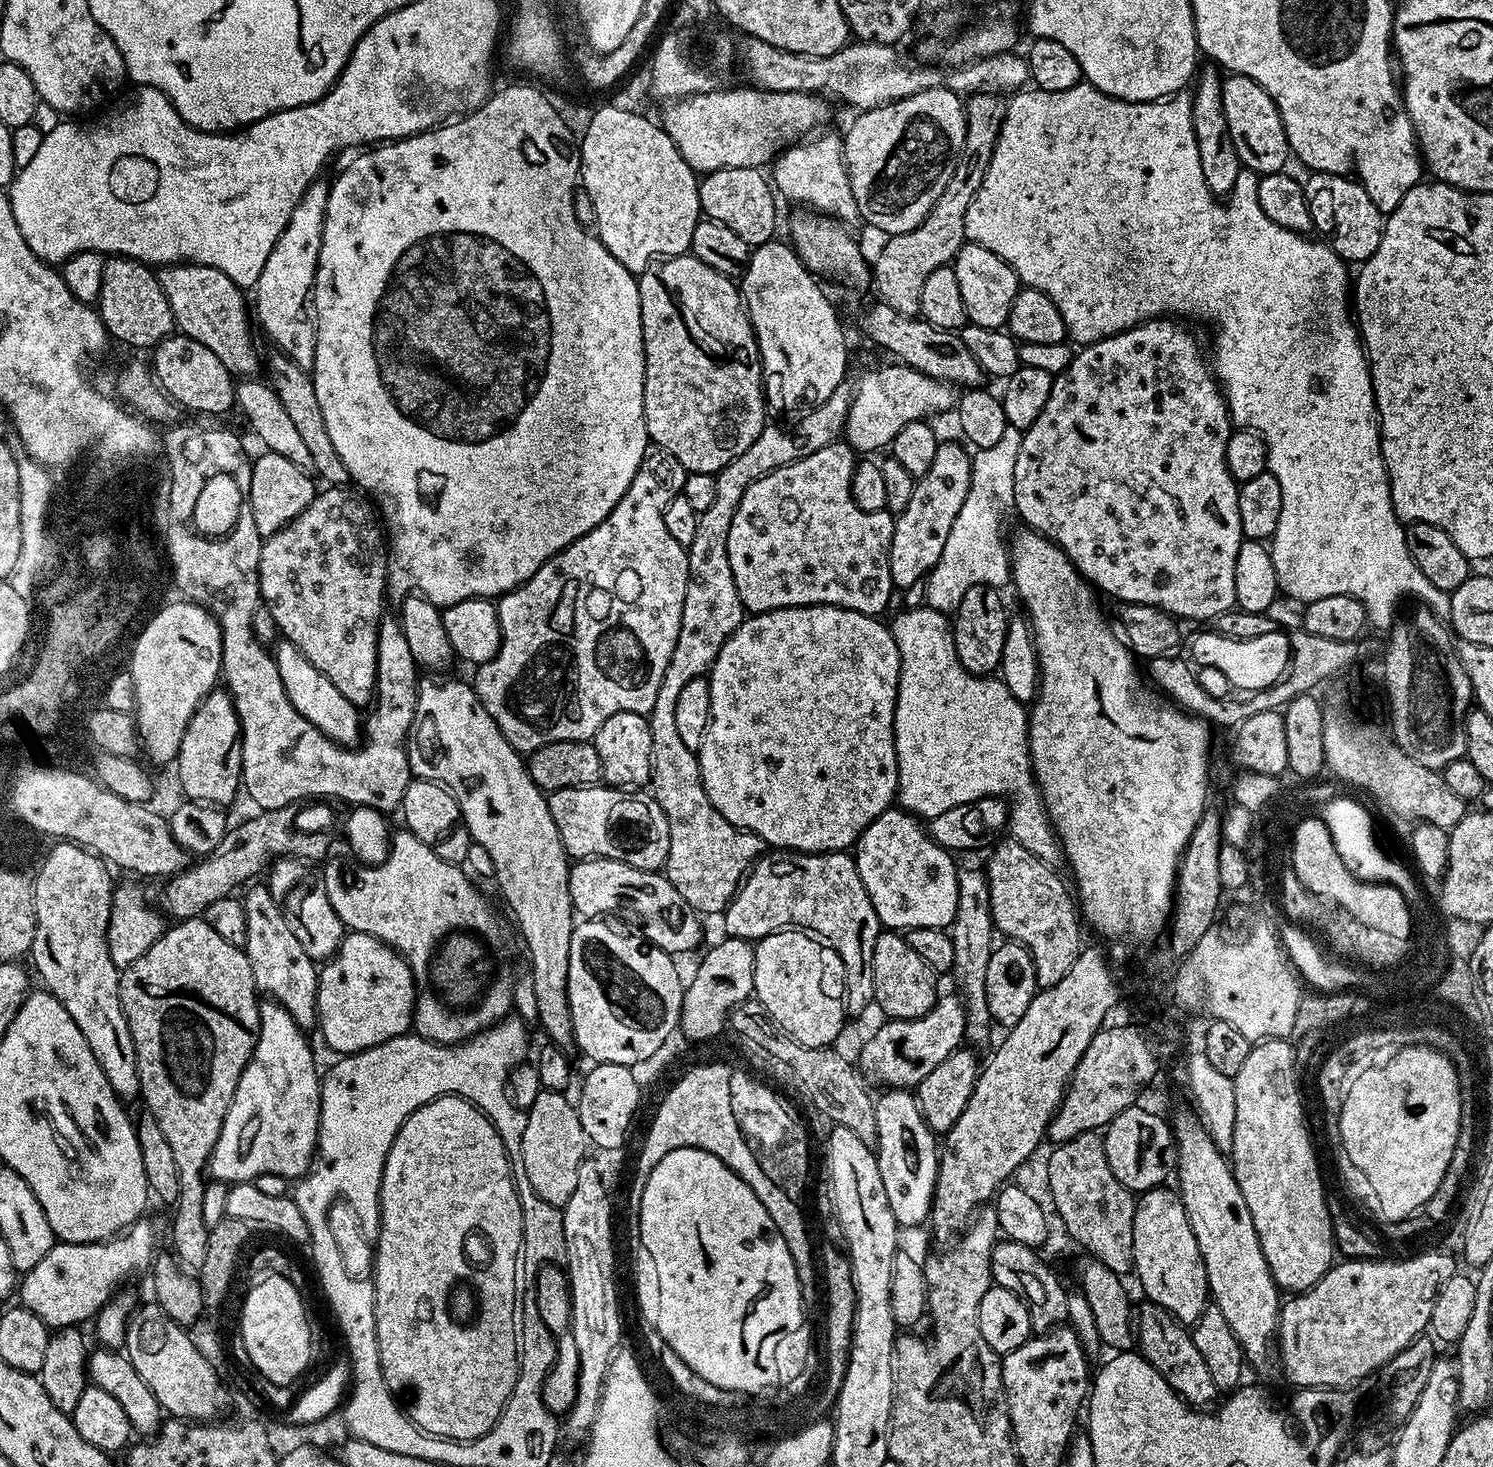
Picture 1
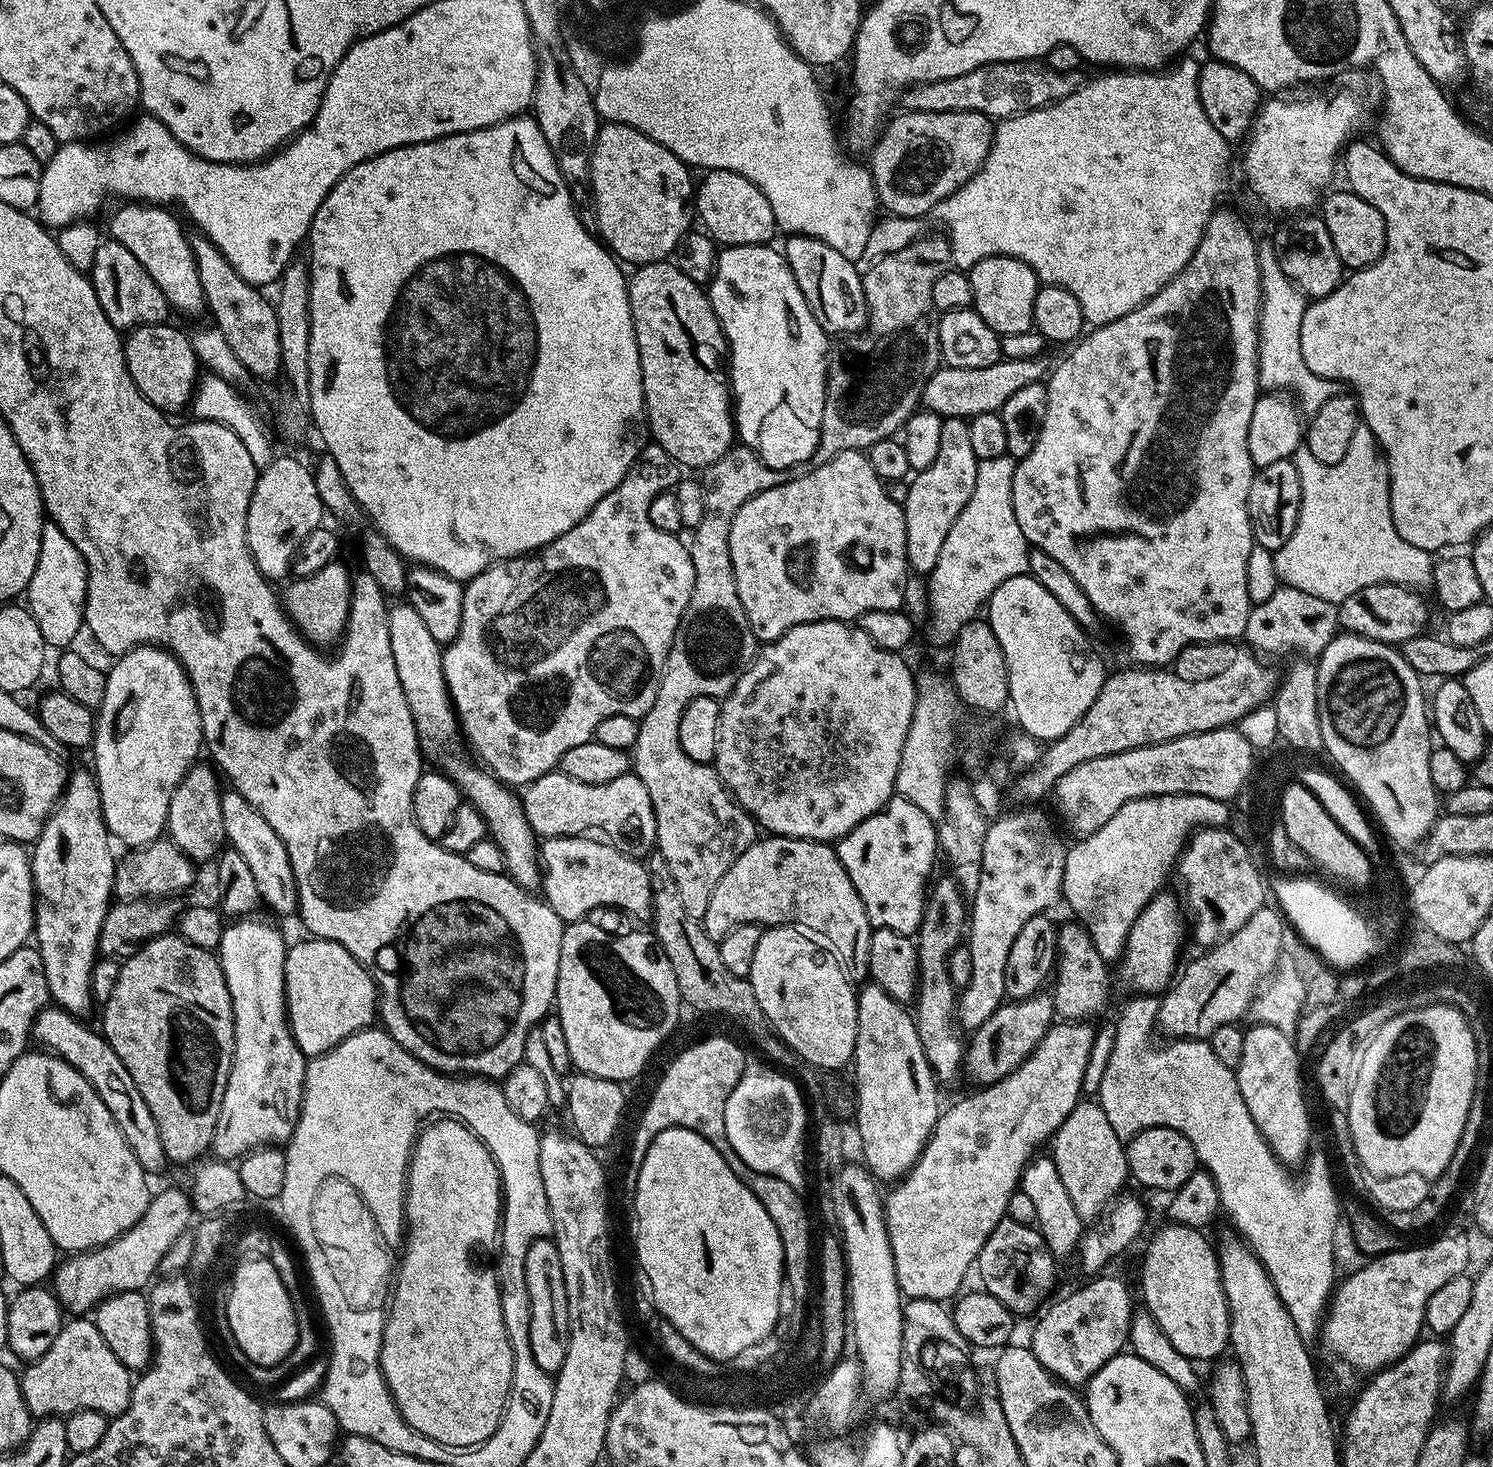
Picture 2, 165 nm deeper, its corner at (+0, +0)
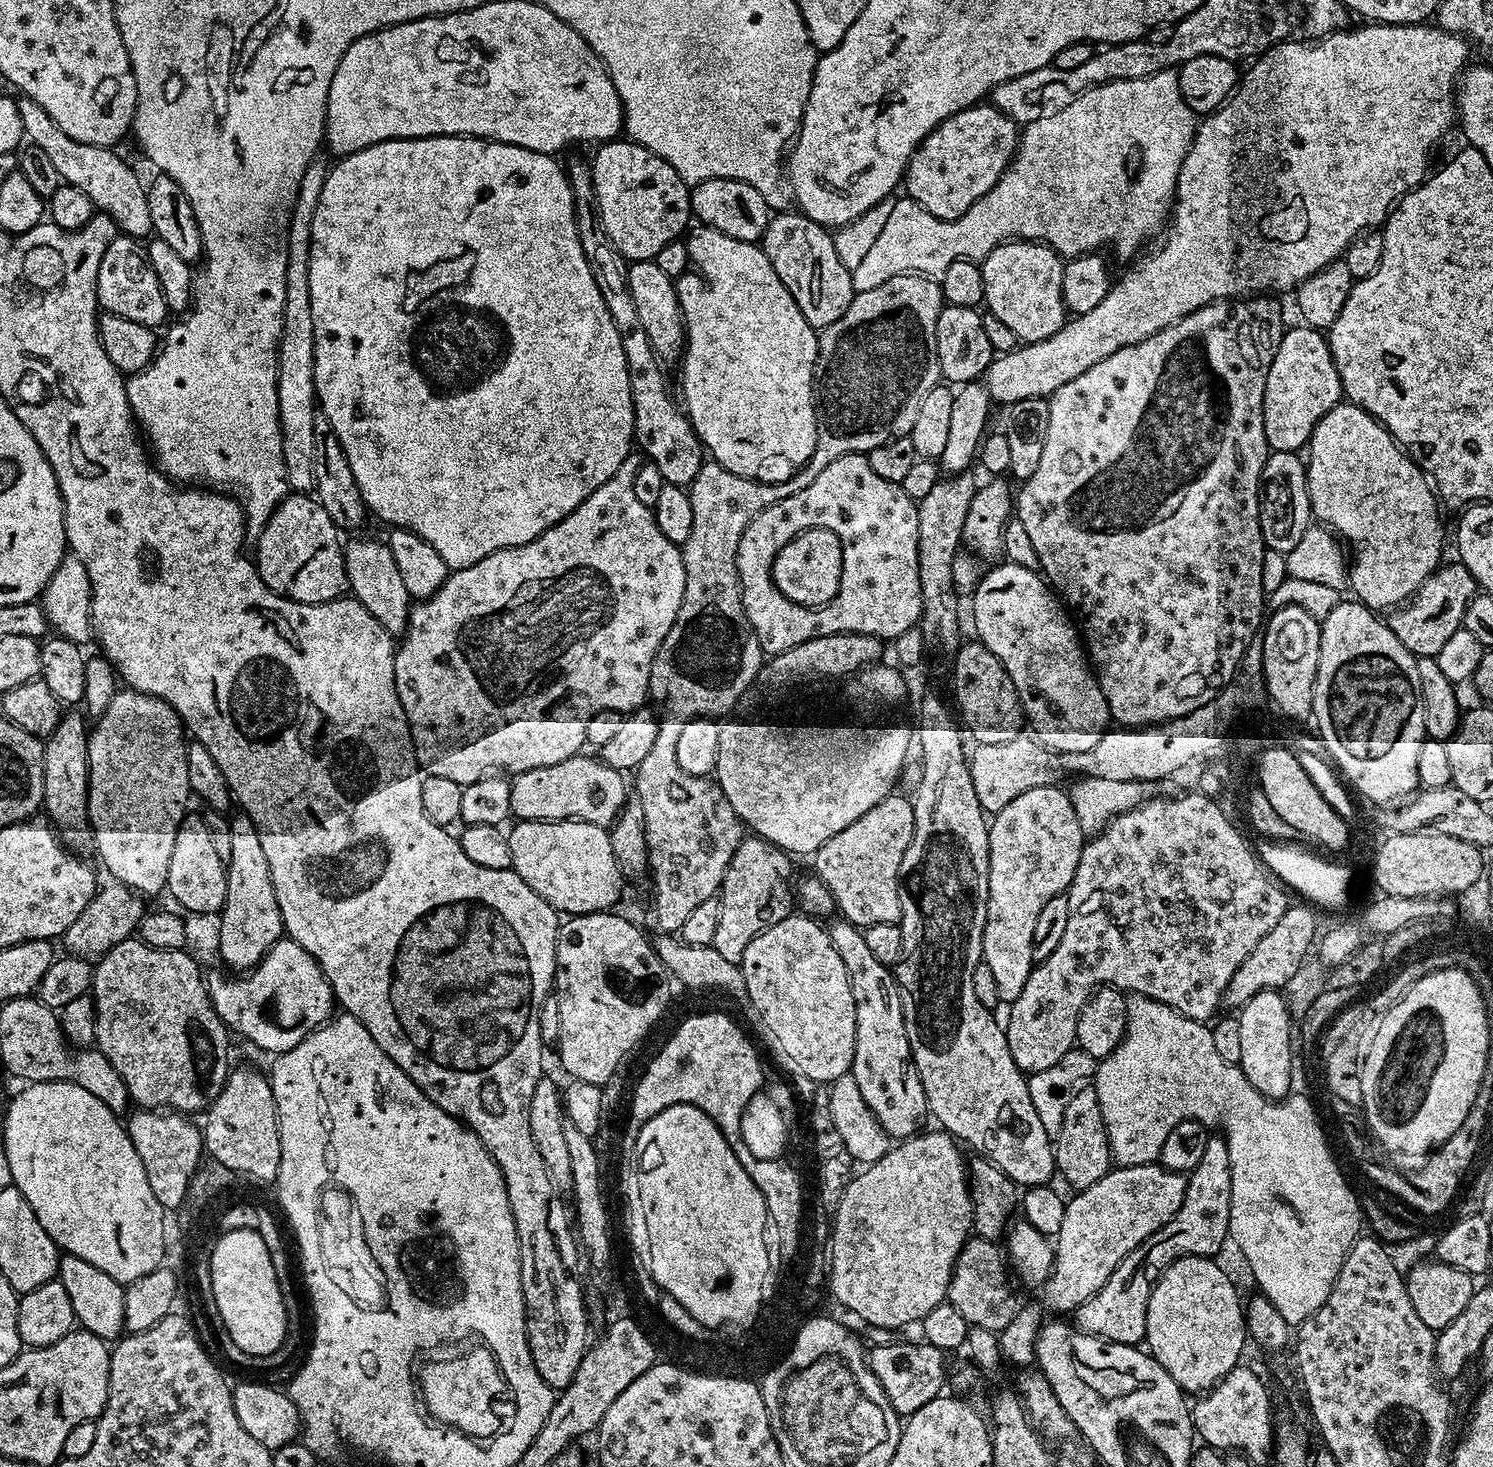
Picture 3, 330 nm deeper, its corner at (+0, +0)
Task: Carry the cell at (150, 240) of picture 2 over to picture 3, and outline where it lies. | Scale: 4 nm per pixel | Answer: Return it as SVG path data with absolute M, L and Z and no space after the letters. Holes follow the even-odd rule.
M20 96L16 101L18 114L22 114L25 137L34 146L46 153L53 166L58 169L61 181L86 194L96 212L104 212L116 223L123 235L133 238L147 237L152 232L150 206L146 203L148 190L145 181L119 156L119 151L102 146L86 146L86 142L74 142L70 134L65 134L58 122L38 106L28 96Z

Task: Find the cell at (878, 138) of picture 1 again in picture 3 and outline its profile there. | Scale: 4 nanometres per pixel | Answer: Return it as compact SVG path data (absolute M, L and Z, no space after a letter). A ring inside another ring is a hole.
M981 102L970 108L963 108L958 114L941 122L916 147L904 172L903 191L908 191L905 192L907 199L917 200L927 212L934 214L939 220L956 220L966 214L966 210L970 210L970 206L974 206L974 202L978 202L982 194L989 192L999 182L1000 175L1007 170L1016 152L1017 143L1018 126L1009 116L992 107L991 103Z

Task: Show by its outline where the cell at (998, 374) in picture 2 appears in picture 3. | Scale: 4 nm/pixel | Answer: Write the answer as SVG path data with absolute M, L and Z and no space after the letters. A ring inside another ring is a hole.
M1368 22L1363 26L1365 28L1349 27L1315 42L1304 42L1308 44L1299 44L1296 38L1289 38L1283 44L1275 44L1268 51L1260 53L1251 61L1252 69L1245 76L1243 73L1235 92L1229 96L1227 102L1216 111L1207 113L1197 123L1192 145L1180 167L1176 199L1170 213L1170 223L1159 241L1160 248L1154 249L1153 252L1145 251L1135 261L1136 268L1130 269L1117 284L1115 281L1106 298L1094 310L1089 310L1081 316L1072 316L1058 331L1050 334L1050 338L1042 342L1021 343L1012 352L997 355L982 377L984 389L988 391L988 396L993 402L1007 406L1014 402L1022 402L1026 398L1042 400L1052 396L1060 387L1066 386L1066 382L1078 378L1078 374L1086 374L1090 366L1102 362L1102 358L1110 358L1110 354L1158 334L1158 330L1186 318L1186 314L1212 304L1215 300L1251 298L1257 294L1280 294L1276 292L1291 293L1302 282L1306 282L1306 278L1341 259L1344 251L1356 241L1360 233L1379 229L1383 225L1398 201L1407 192L1413 192L1419 184L1424 183L1430 172L1428 163L1432 160L1432 151L1439 146L1440 139L1454 128L1454 121L1458 116L1456 85L1460 73L1469 63L1470 44L1463 36L1444 32L1437 26L1428 28L1427 23Z

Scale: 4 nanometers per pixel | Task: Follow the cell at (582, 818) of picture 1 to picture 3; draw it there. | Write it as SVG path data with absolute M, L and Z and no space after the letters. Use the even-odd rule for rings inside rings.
M577 754L566 762L554 762L554 766L542 766L534 770L515 773L510 783L510 810L517 821L521 820L581 820L608 828L620 815L630 796L630 788L624 785L625 773L606 766L595 755Z

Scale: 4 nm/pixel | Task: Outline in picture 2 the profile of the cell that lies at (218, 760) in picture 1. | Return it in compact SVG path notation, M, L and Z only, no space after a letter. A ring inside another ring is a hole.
M200 762L189 768L182 782L178 782L170 798L166 825L167 839L172 840L174 846L178 846L178 850L182 850L182 854L186 854L197 866L203 866L207 860L215 861L226 844L222 826L221 777L215 767L205 764Z

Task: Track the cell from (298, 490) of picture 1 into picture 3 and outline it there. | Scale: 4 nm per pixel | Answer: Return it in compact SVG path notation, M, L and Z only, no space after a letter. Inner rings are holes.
M289 494L270 514L264 529L255 537L256 573L270 590L287 600L303 604L321 604L339 600L349 591L344 569L344 549L336 524L322 510L312 494Z

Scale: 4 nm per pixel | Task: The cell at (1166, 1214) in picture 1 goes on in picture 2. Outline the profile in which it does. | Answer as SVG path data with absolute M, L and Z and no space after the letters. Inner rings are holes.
M1175 1222L1165 1225L1153 1234L1144 1252L1144 1265L1140 1268L1143 1307L1162 1326L1162 1334L1174 1342L1174 1350L1193 1362L1215 1361L1225 1355L1230 1344L1230 1318L1222 1290L1220 1257L1213 1241L1211 1244L1201 1229Z

